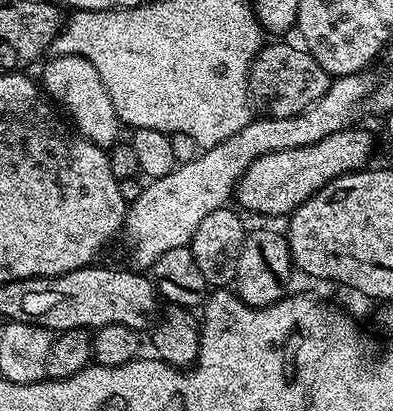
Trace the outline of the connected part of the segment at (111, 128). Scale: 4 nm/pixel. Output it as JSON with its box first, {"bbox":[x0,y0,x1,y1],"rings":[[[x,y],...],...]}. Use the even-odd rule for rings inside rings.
{"bbox":[41,56,121,150],"rings":[[[52,56],[46,62],[41,79],[44,93],[66,113],[80,136],[104,150],[110,149],[120,139],[121,125],[117,110],[113,110],[113,98],[109,98],[109,90],[105,90],[105,82],[97,74],[97,66],[83,56]]]}

